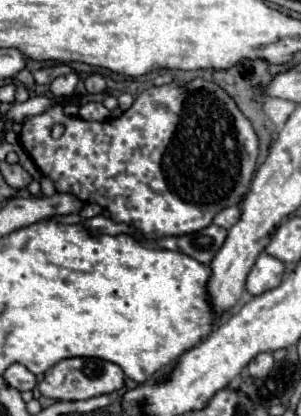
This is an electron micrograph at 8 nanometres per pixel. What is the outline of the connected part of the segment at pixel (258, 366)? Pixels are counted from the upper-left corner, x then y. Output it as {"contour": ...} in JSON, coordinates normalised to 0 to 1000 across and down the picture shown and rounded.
{"contour":[[[857,851],[831,875],[824,875],[824,894],[844,909],[877,909],[897,899],[897,889],[910,885],[910,861],[904,851]]]}

